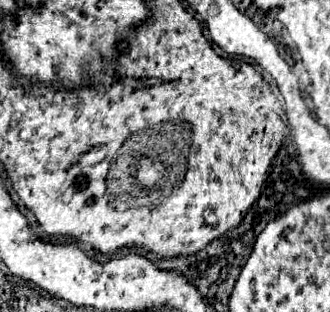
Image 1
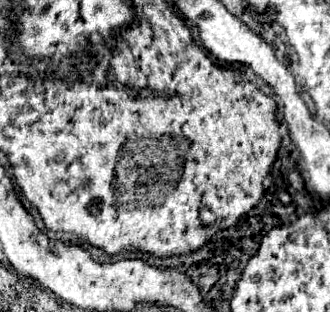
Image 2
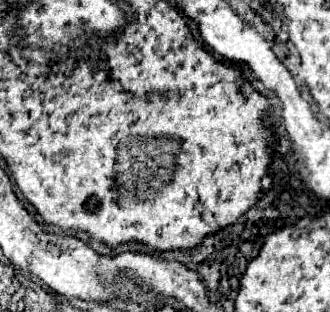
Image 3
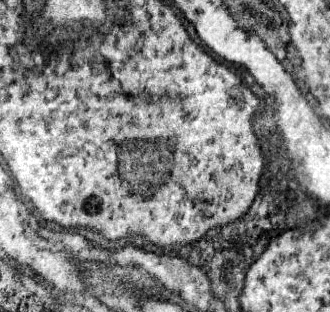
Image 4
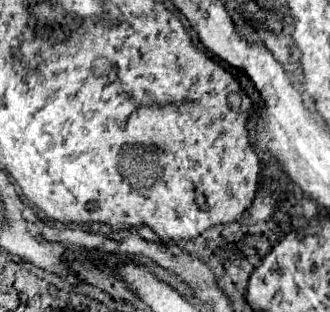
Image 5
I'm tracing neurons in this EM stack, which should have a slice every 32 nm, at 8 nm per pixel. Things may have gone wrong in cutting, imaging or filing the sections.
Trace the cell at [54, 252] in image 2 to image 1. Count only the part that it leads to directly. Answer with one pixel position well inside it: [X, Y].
[133, 284]

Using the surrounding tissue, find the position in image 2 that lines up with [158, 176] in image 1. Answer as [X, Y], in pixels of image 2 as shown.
[157, 183]

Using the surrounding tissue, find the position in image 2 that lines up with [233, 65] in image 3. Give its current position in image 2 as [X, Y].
[233, 69]

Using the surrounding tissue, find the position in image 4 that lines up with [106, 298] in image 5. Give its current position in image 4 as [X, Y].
[98, 308]

